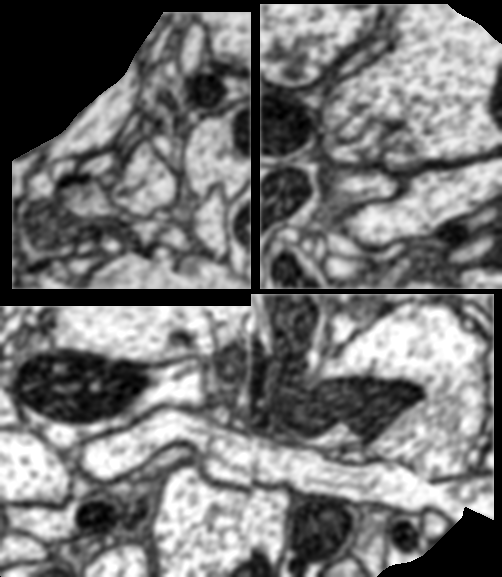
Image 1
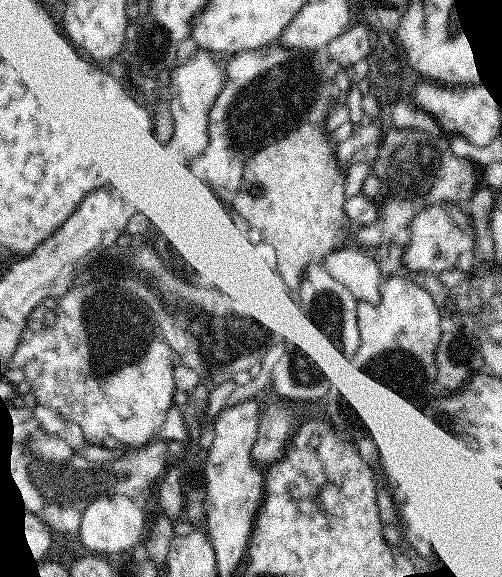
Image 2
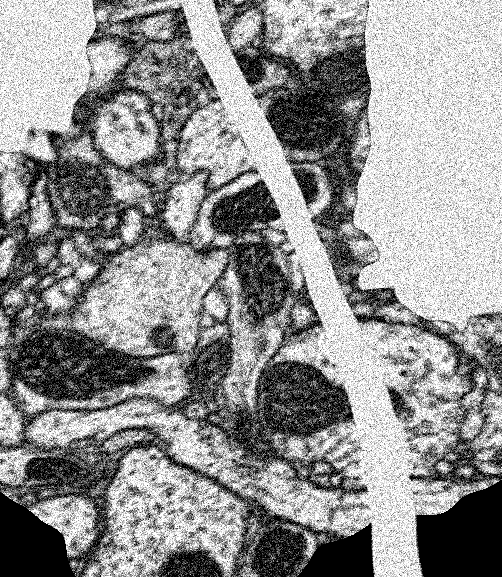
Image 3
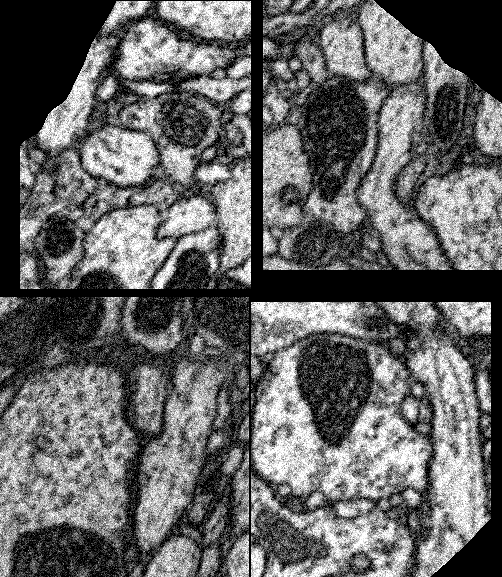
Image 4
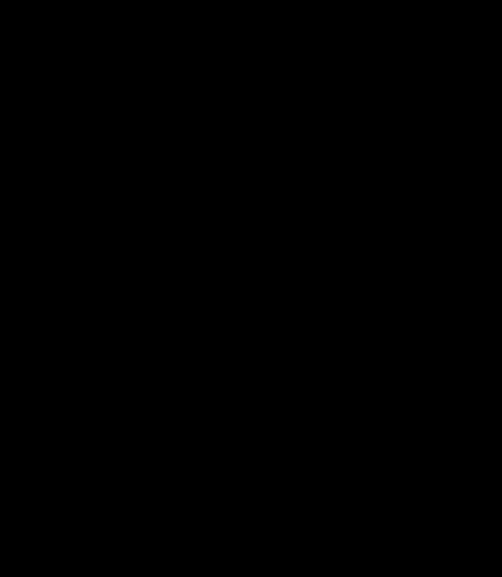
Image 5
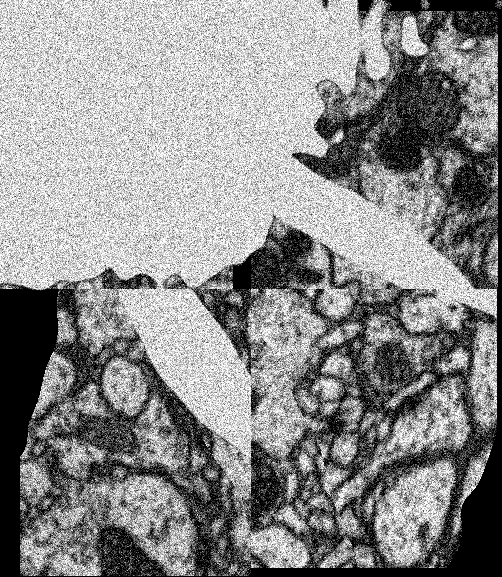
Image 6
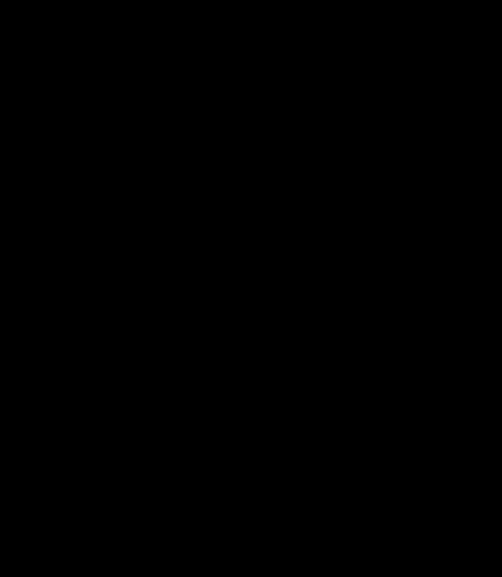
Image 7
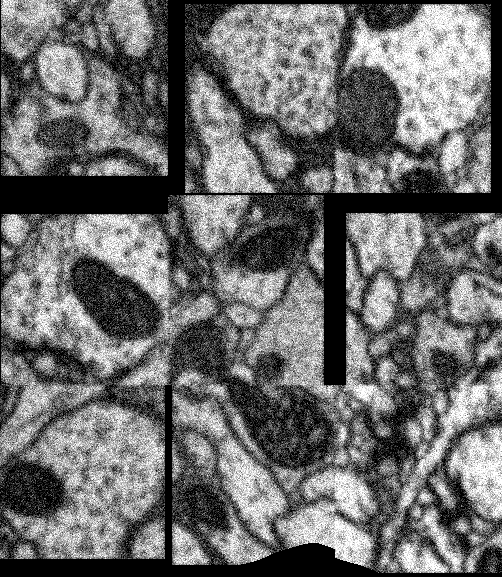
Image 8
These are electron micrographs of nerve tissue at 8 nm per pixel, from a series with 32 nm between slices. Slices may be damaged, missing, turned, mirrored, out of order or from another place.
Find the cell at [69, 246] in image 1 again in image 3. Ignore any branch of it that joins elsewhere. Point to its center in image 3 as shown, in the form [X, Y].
[97, 185]

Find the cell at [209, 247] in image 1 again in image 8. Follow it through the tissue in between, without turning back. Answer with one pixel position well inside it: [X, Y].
[379, 311]

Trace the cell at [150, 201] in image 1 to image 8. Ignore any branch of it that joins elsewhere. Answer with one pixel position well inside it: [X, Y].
[473, 298]

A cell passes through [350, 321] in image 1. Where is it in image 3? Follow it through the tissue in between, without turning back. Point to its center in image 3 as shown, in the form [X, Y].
[299, 316]

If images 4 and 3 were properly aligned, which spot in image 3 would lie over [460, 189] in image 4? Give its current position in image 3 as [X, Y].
[130, 483]

